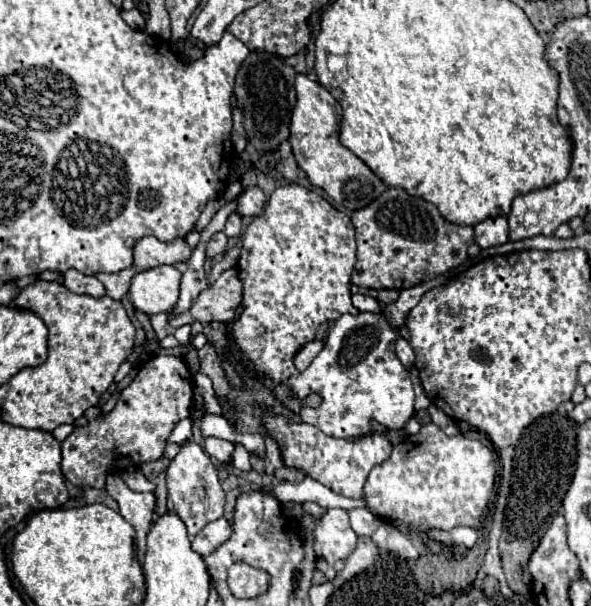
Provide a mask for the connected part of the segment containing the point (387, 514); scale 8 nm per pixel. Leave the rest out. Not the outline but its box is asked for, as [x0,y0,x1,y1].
[364,423,496,535]

